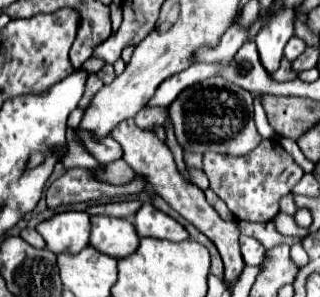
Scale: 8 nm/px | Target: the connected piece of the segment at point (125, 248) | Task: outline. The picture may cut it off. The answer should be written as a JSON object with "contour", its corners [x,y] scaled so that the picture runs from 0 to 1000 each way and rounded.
{"contour":[[[284,724],[284,805],[278,818],[359,872],[403,865],[428,845],[441,798],[397,737],[359,737],[328,724]]]}

